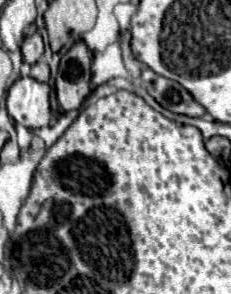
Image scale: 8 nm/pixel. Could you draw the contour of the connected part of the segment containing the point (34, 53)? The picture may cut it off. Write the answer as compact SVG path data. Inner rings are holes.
M39 34L31 36L31 38L25 38L23 46L21 46L21 52L23 52L23 62L27 64L35 64L41 60L43 56L43 40Z

